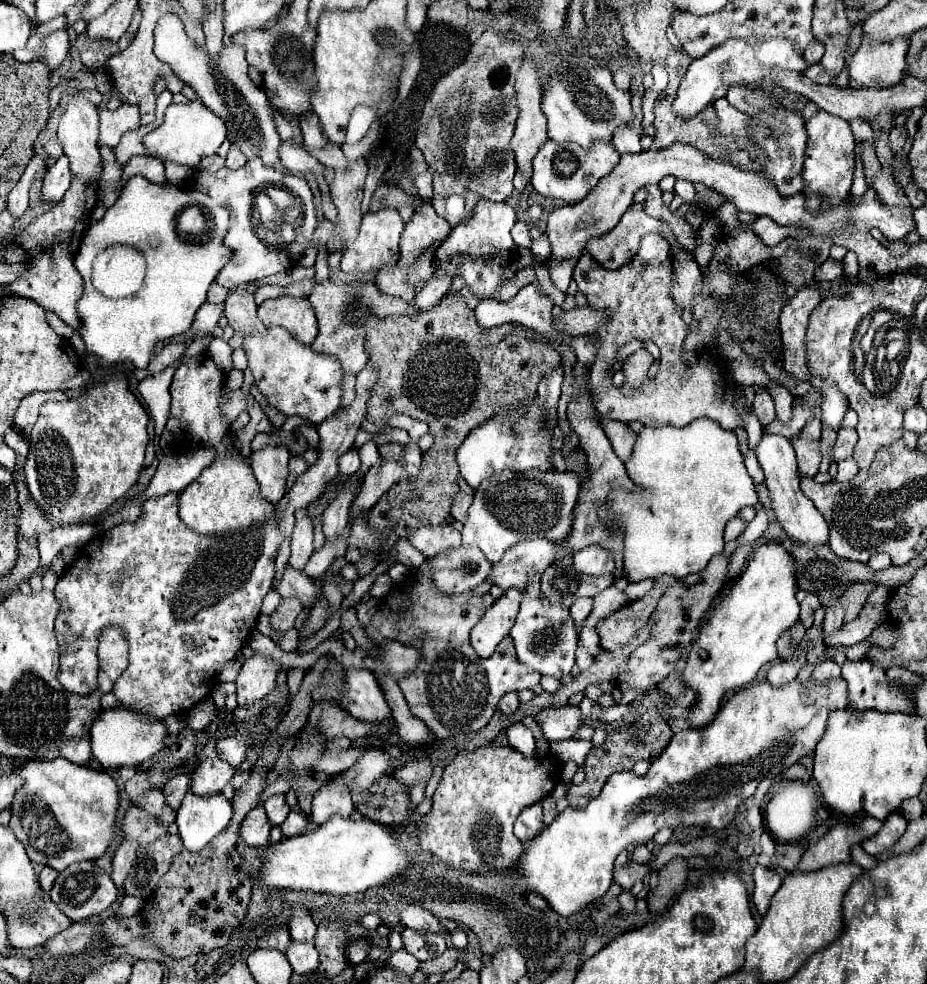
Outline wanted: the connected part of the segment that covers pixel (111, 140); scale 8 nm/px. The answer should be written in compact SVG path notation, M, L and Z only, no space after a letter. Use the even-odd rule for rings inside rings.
M122 104L118 110L102 110L100 112L100 138L98 144L106 144L114 148L120 142L120 136L128 130L140 126L140 112L138 106Z

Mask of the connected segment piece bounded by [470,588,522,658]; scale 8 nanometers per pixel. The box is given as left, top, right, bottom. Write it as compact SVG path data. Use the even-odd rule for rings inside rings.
M512 588L506 590L480 618L480 622L470 632L472 648L482 656L488 658L496 646L510 634L512 622L518 614L522 602L522 592Z

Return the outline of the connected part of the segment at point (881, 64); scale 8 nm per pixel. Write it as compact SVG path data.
M904 38L892 40L888 44L866 42L848 64L850 78L854 78L864 88L898 86L906 68L906 50L908 40Z

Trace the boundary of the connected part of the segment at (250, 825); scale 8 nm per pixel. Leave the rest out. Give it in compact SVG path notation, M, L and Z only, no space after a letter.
M256 806L242 820L242 824L240 824L240 838L248 846L262 846L270 838L270 828L272 828L272 824L268 822L264 808L262 806Z

